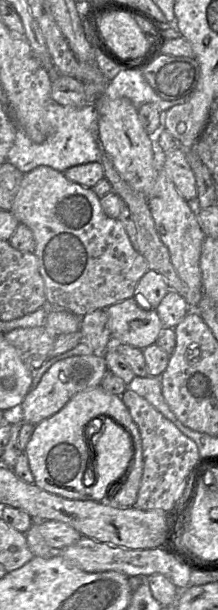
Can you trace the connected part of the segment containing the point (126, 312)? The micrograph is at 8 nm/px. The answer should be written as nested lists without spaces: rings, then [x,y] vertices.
[[[132,297],[105,309],[113,343],[144,349],[157,342],[165,328],[155,309],[144,309]]]

